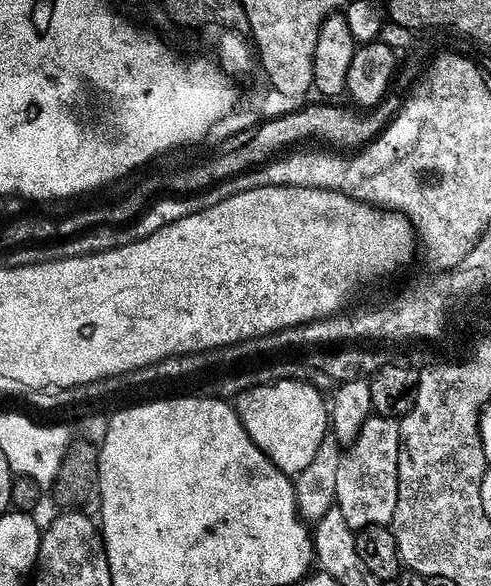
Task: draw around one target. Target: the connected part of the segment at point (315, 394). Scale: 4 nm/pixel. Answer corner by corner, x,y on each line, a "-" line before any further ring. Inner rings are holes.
279,381
259,385
236,397
237,417
243,422
251,442
279,471
296,478
307,469
323,443
324,435
331,430
330,405
323,392
301,381

